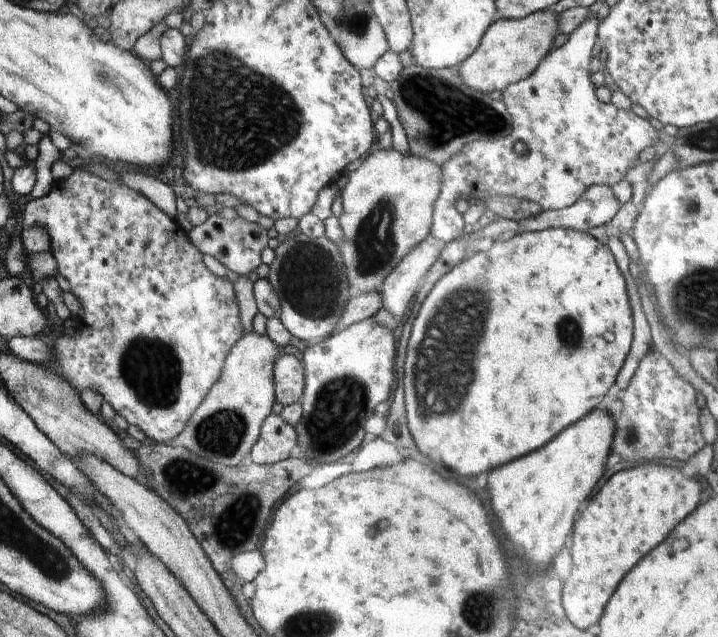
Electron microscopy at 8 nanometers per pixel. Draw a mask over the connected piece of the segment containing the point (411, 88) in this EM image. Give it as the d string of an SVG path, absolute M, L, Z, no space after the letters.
M412 63L403 68L391 87L392 103L408 137L410 154L438 167L459 154L469 143L502 139L512 131L512 118L503 102L468 89L459 78L457 68L433 70Z

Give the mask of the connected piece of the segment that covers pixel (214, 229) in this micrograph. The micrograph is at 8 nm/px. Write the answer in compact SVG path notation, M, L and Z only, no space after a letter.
M211 210L208 219L200 225L194 226L188 233L192 245L204 256L216 258L230 274L241 277L255 271L261 262L261 252L267 248L269 237L267 231L257 223L250 223L242 217L224 219Z

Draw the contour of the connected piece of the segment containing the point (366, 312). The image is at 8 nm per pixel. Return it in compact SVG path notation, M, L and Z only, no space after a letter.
M381 290L367 294L352 294L332 333L338 333L355 323L372 319L382 308Z

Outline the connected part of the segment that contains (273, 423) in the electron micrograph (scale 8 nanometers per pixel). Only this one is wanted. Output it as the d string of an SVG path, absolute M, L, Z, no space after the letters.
M270 413L264 419L261 433L252 446L249 457L256 464L274 464L291 456L296 446L296 431L279 414Z

